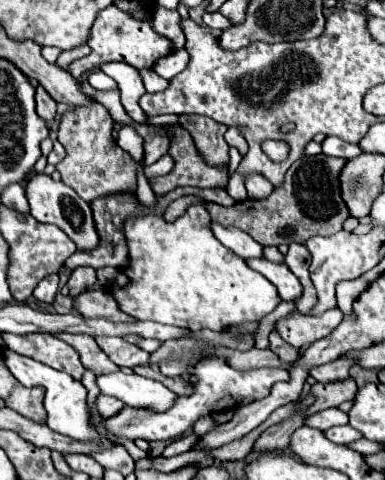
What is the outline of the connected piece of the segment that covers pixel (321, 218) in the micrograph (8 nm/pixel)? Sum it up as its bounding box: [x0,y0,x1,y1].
[165,155,349,245]

